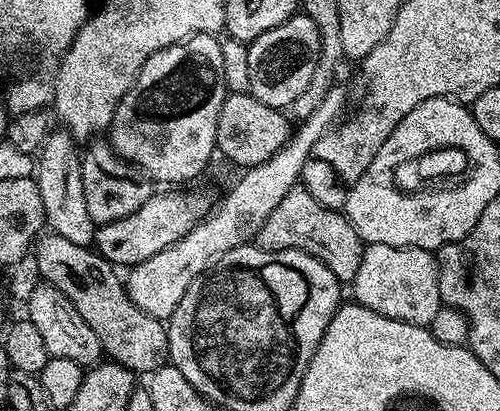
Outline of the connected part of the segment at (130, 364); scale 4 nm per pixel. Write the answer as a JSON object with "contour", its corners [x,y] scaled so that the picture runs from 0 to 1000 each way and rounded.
{"contour":[[[114,567],[86,569],[68,591],[64,603],[66,630],[70,645],[76,647],[78,664],[84,667],[80,672],[82,686],[102,689],[112,703],[120,703],[120,713],[128,713],[128,723],[136,723],[136,732],[144,732],[144,742],[152,742],[152,762],[160,762],[160,771],[168,771],[168,781],[176,781],[176,800],[184,800],[184,810],[192,810],[192,820],[204,832],[206,856],[228,883],[252,893],[254,900],[276,912],[282,912],[282,908],[288,908],[288,912],[306,910],[334,886],[340,852],[336,849],[330,788],[280,754],[252,720],[250,706],[236,703],[236,710],[212,708],[212,669],[232,659],[230,642],[206,630],[194,608],[144,596],[144,586],[128,586],[128,577],[120,577]]]}

